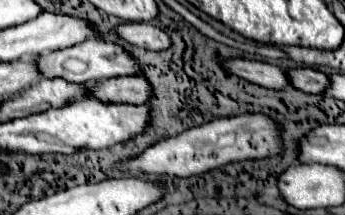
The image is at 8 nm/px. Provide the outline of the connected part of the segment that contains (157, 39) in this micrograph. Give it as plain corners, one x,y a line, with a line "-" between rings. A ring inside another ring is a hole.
147,22
119,24
119,26
115,26
115,34
121,40
125,40
133,46
139,46
139,48
147,48
147,50
165,50
171,44
167,34
161,28
147,24

